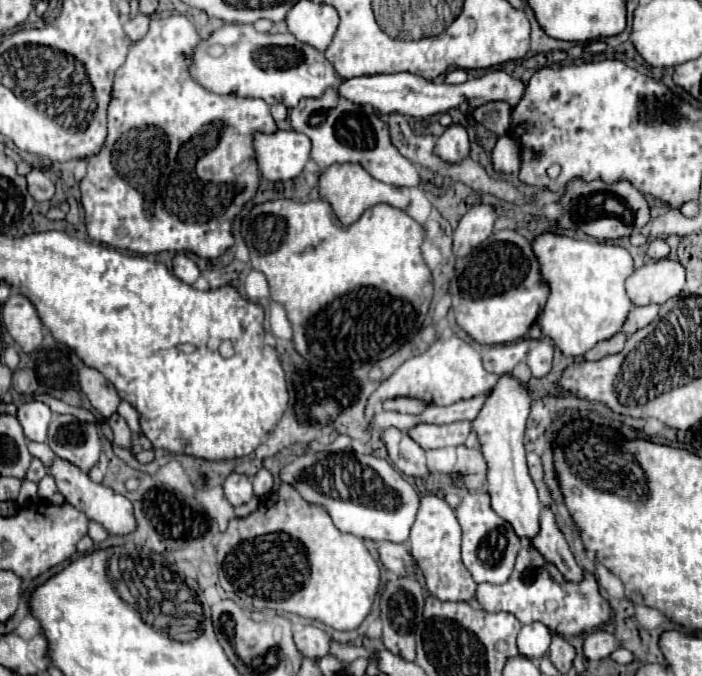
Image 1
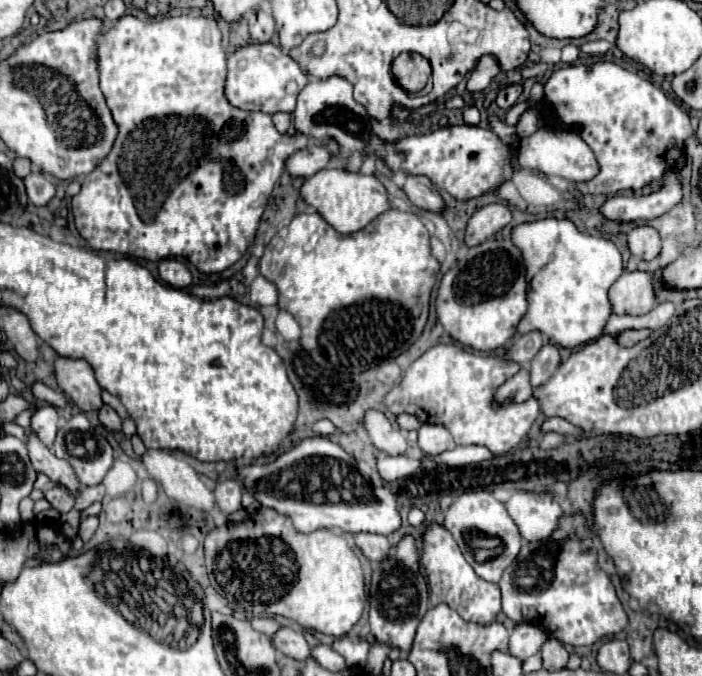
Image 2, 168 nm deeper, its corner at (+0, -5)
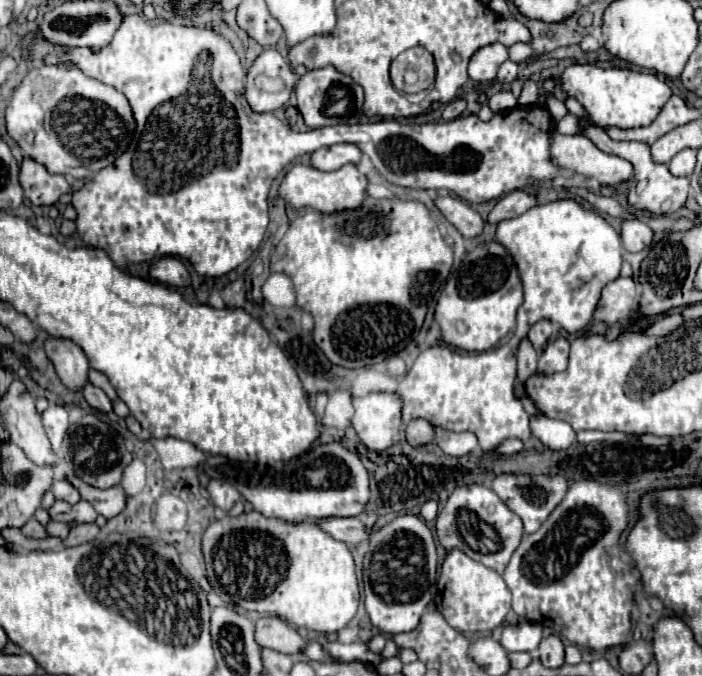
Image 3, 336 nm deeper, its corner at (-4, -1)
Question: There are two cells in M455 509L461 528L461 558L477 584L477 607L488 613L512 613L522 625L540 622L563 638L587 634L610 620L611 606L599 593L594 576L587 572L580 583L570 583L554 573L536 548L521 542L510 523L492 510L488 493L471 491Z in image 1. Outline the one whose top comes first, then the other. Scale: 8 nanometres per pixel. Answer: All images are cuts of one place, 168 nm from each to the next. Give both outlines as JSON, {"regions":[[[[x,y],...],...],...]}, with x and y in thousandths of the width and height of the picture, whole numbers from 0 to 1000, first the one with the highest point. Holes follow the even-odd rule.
{"regions":[[[[671,726],[657,735],[655,747],[648,753],[650,766],[657,781],[657,825],[678,864],[714,864],[724,861],[742,815],[742,797],[726,774],[718,771],[701,754],[695,729]]],[[[746,803],[724,861],[679,864],[675,892],[695,907],[729,907],[744,925],[774,922],[786,938],[809,945],[850,932],[856,923],[872,917],[870,896],[855,880],[852,867],[840,846],[833,848],[830,861],[805,859],[795,848],[789,848],[786,836],[778,831],[764,811],[754,811]]]]}

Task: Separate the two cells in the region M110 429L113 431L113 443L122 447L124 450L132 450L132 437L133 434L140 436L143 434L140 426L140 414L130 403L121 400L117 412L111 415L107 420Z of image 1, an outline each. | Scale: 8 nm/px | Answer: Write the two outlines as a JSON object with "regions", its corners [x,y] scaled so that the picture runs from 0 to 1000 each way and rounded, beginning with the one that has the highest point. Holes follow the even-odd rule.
{"regions":[[[[172,592],[167,609],[168,614],[174,615],[174,618],[179,621],[179,626],[182,626],[189,642],[194,642],[195,645],[204,642],[199,630],[199,612],[194,608],[194,605],[191,605],[191,602],[188,602],[188,599],[185,599],[185,596]]],[[[165,609],[157,615],[152,621],[152,627],[157,629],[157,635],[161,638],[162,648],[160,657],[174,661],[175,666],[188,666],[189,639],[182,626],[179,626],[179,621]]]]}

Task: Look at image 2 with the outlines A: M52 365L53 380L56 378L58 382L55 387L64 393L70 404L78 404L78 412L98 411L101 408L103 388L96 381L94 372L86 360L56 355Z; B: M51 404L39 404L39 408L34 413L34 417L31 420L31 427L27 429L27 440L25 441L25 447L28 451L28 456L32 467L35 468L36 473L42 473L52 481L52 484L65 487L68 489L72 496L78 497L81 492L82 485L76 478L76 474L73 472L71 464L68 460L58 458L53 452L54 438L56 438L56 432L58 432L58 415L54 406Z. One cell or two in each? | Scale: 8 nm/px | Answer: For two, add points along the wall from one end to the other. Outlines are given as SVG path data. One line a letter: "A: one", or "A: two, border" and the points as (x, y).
A: one
B: two, border (30, 427), (39, 439), (51, 450)

